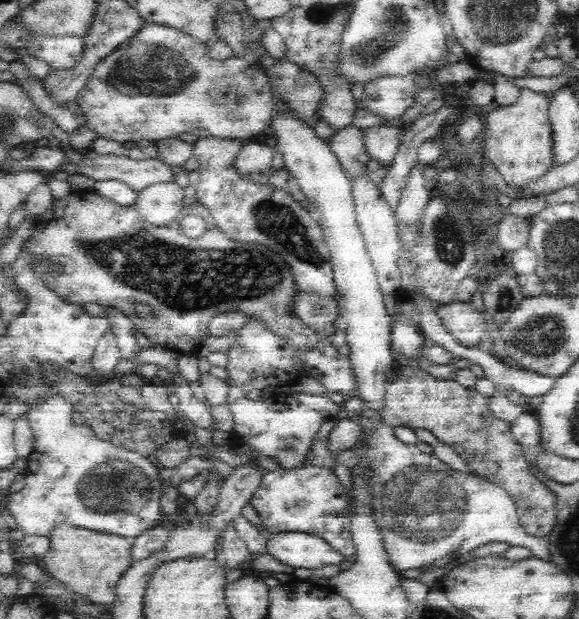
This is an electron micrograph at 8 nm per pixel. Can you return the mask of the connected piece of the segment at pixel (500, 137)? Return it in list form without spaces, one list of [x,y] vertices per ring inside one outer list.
[[[519,88],[519,98],[515,100],[515,104],[499,107],[483,118],[483,147],[486,158],[510,188],[523,188],[553,169],[554,141],[548,113],[549,96],[546,93]]]

